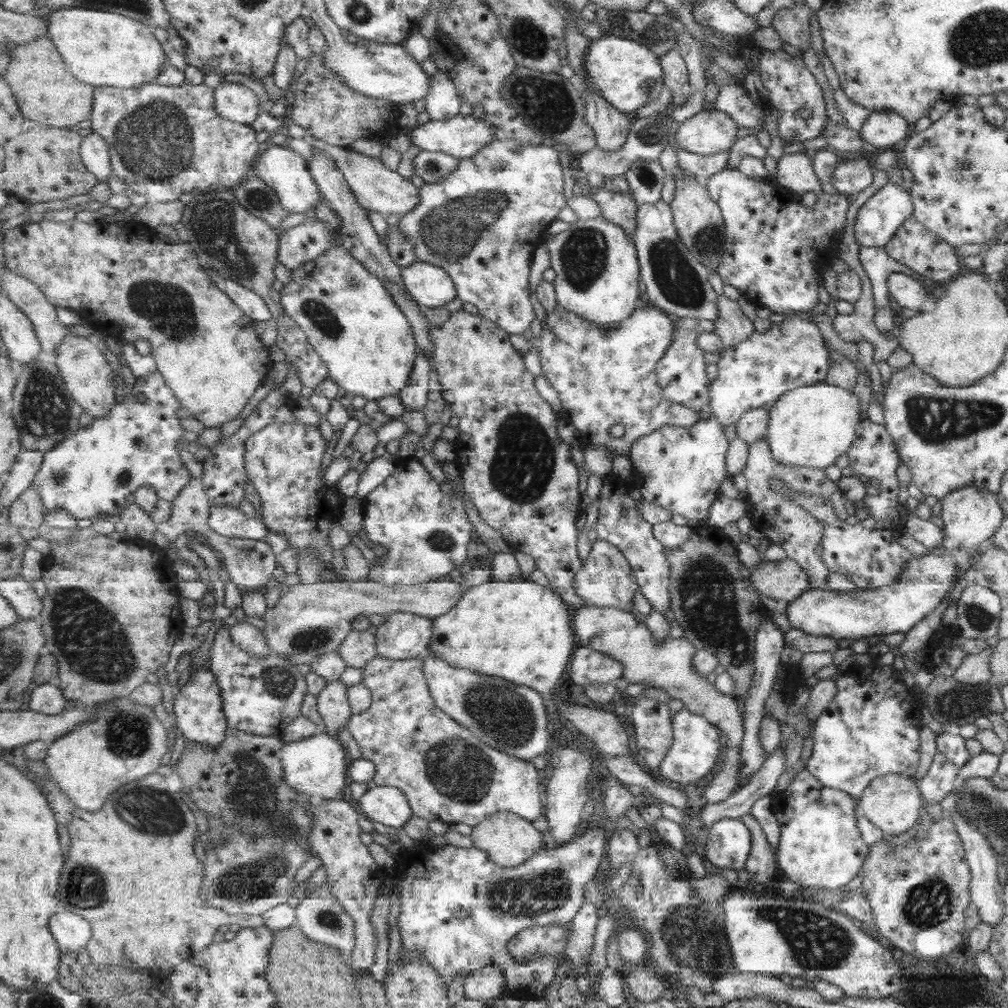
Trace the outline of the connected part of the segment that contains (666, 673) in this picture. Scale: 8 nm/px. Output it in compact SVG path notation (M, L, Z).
M589 605L582 610L573 612L575 633L578 646L593 648L613 658L623 668L623 676L627 685L645 684L659 688L671 700L681 700L683 708L701 716L723 740L721 761L717 763L717 771L702 789L702 797L709 804L721 803L741 786L739 782L739 748L744 736L744 718L739 706L739 700L734 695L726 695L717 691L713 684L707 683L705 675L697 673L694 661L697 648L685 637L674 638L669 635L664 640L658 640L647 627L646 622L639 622L633 612L619 608L603 608Z

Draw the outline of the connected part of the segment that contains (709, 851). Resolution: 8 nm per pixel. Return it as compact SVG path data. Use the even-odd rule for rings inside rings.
M722 818L708 828L704 861L717 869L742 871L751 851L751 832L740 819Z

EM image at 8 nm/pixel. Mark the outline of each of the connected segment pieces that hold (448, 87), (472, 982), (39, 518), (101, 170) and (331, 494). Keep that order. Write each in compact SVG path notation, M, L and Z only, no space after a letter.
M445 72L435 74L429 95L425 98L426 112L432 120L449 120L461 112L461 100L453 78Z
M489 965L473 971L465 980L465 996L468 999L486 1001L489 998L504 997L505 969L497 965Z
M31 487L9 508L9 522L20 528L39 528L46 524L48 511L40 493Z
M93 132L84 138L81 161L99 183L106 183L107 178L114 175L110 147L101 134Z
M275 423L254 433L245 444L244 471L257 487L261 498L261 516L271 532L283 535L299 556L313 552L323 564L323 574L335 572L335 554L345 556L331 545L331 526L341 520L343 493L337 486L325 482L323 460L327 454L327 440L319 425Z

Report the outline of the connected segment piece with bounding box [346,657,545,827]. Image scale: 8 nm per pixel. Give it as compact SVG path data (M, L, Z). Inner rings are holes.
M378 657L371 660L365 668L363 668L363 683L365 686L369 687L372 692L372 706L366 712L361 714L352 714L346 728L352 735L352 738L357 742L360 752L362 754L361 758L371 760L376 766L375 784L379 786L394 786L400 788L405 795L408 796L409 803L413 807L413 812L415 815L421 818L431 820L441 820L441 822L447 823L465 823L471 827L477 826L488 819L491 815L497 814L499 811L509 811L517 813L525 819L537 820L539 816L543 818L543 812L541 808L545 805L544 799L544 789L545 785L541 785L541 776L539 770L535 768L535 765L531 761L525 761L521 757L505 753L501 750L497 750L491 745L485 743L477 737L477 735L471 733L464 725L460 722L455 721L451 716L448 716L445 712L442 712L434 700L431 688L429 688L429 682L425 678L424 663L422 658L420 659L408 659L408 660L390 660L384 657Z

